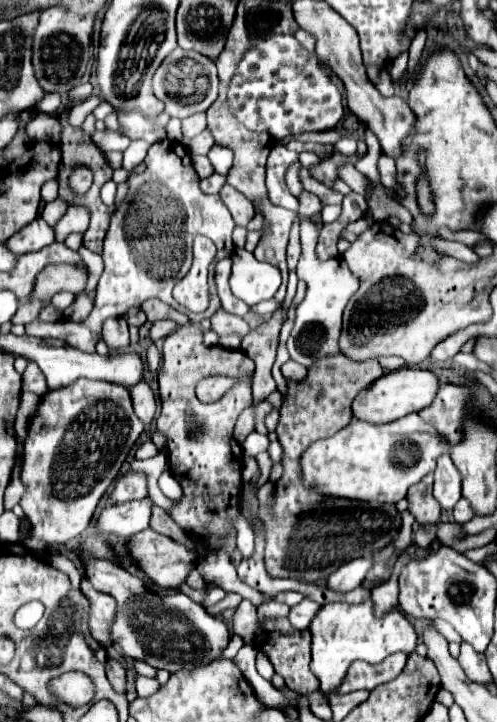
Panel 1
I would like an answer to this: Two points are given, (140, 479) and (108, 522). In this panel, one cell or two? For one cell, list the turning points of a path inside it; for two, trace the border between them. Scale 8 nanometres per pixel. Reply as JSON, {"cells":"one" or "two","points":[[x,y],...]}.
{"cells":"two","points":[[110,504],[113,505],[116,503],[128,502],[132,499],[141,499],[142,497],[148,495]]}

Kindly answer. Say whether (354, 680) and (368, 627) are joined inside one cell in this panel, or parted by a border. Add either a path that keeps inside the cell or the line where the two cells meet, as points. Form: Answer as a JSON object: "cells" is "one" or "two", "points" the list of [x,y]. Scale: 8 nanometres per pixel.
{"cells":"two","points":[[338,693],[353,662],[362,660],[369,664],[380,664],[385,658],[397,652],[406,652],[408,655]]}

